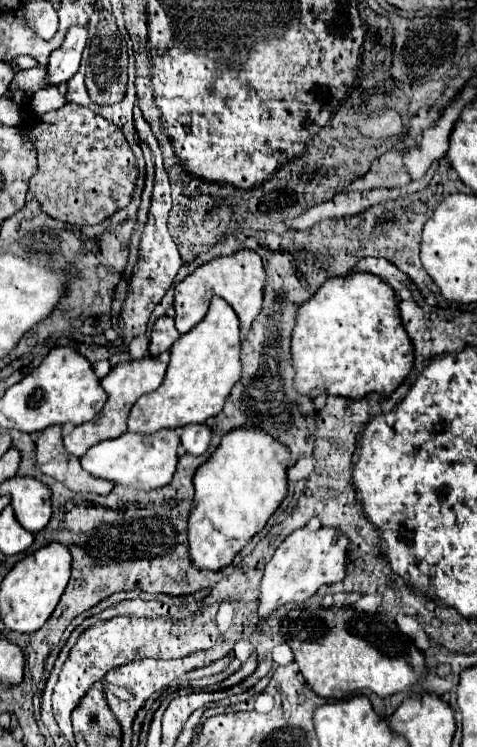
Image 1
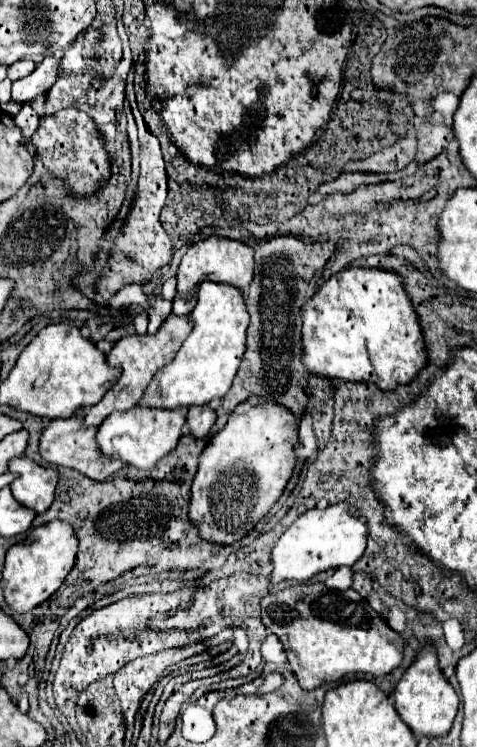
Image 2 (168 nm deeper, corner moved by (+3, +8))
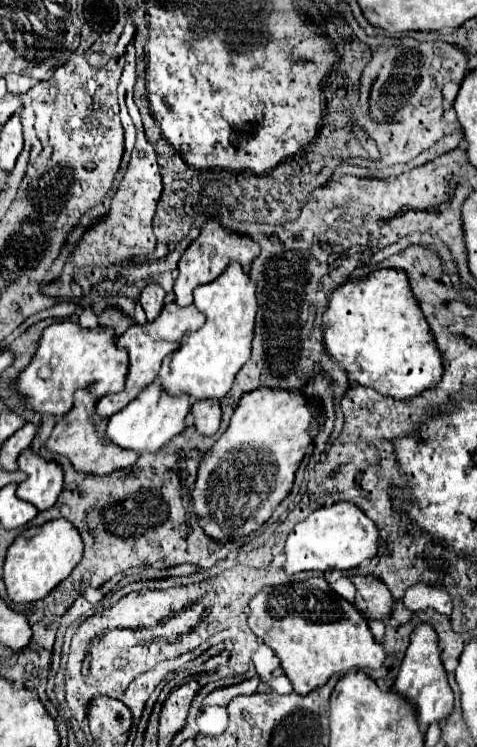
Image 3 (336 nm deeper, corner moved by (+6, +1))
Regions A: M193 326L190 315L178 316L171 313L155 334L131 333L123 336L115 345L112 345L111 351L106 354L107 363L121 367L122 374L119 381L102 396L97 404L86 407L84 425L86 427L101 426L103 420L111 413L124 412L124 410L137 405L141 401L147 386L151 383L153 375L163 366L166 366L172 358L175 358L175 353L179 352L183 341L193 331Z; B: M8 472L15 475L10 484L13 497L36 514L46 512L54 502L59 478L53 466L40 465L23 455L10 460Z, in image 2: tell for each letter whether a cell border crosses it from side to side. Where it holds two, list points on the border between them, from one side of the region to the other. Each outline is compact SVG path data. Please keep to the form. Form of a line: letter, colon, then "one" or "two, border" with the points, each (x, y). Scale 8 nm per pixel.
A: one
B: one

